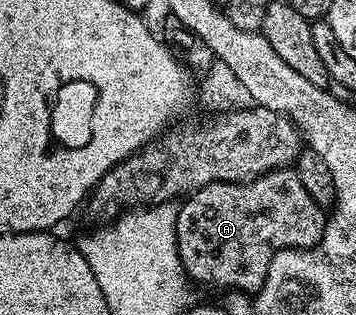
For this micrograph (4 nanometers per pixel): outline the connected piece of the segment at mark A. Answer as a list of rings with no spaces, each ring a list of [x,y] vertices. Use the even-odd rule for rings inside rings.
[[[281,169],[278,171],[268,171],[264,175],[259,175],[257,179],[248,180],[247,183],[211,183],[202,189],[191,192],[179,204],[176,213],[176,248],[180,254],[184,271],[187,272],[190,280],[195,281],[197,284],[198,282],[213,283],[216,287],[237,287],[234,288],[237,292],[252,293],[263,285],[270,261],[276,256],[277,251],[285,251],[288,247],[313,247],[324,236],[325,222],[325,208],[319,207],[314,201],[314,197],[310,197],[310,193],[306,193],[305,187],[302,186],[302,181],[298,181],[295,170]]]

